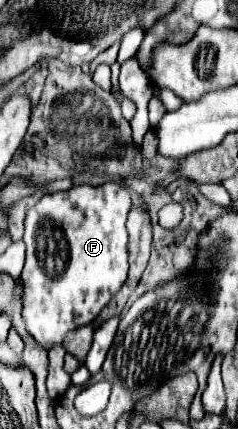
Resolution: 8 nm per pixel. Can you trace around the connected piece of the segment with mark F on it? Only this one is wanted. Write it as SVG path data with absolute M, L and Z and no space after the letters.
M108 181L102 185L78 185L72 187L70 191L58 191L58 193L48 193L44 195L28 213L26 213L26 221L24 221L24 243L26 243L26 265L22 271L22 319L26 325L26 331L44 347L56 345L60 343L68 331L74 331L82 325L88 325L94 321L94 317L106 307L106 303L112 299L112 295L124 285L126 281L126 273L128 273L128 231L126 231L126 217L128 211L132 207L130 201L130 191L118 183L118 181Z

